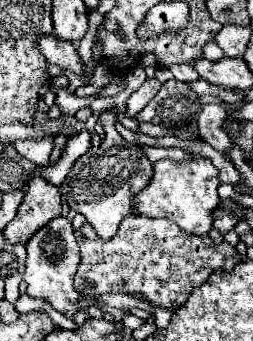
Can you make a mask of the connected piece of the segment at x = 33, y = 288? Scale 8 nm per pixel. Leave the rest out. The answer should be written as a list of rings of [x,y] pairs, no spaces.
[[[57,217],[41,227],[29,241],[27,241],[27,259],[25,259],[25,273],[23,279],[27,281],[27,295],[45,299],[53,309],[71,317],[79,305],[75,305],[81,295],[73,289],[73,275],[79,265],[79,247],[73,235],[71,221],[67,217]]]

